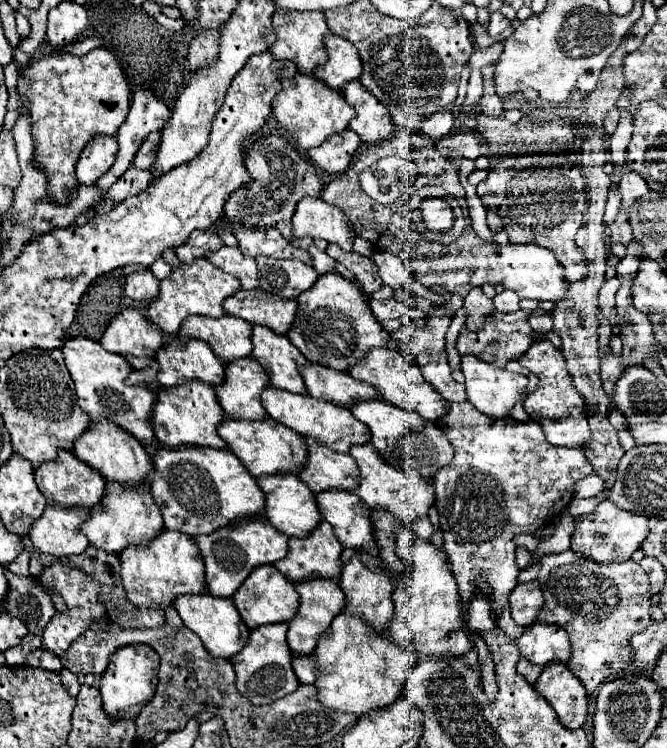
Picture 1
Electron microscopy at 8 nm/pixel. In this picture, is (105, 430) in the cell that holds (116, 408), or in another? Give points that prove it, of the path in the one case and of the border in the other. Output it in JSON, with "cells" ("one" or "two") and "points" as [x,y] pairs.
{"cells":"two","points":[[90,420],[100,421],[101,419],[108,419],[131,433],[131,435],[134,435],[135,439],[145,446]]}

